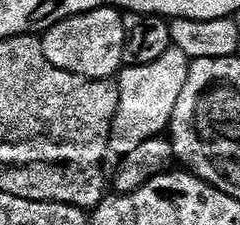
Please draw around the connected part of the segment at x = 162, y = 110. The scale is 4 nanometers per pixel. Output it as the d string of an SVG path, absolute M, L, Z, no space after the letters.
M172 45L168 53L152 61L152 65L123 66L116 76L120 101L114 128L110 130L109 150L118 156L127 155L144 141L159 138L169 128L176 101L180 101L180 93L184 90L184 81L188 81L191 62L179 47Z

